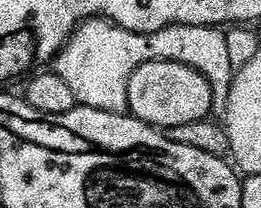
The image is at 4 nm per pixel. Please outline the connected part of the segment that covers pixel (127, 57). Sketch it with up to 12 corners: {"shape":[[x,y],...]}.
{"shape":[[89,18],[54,71],[82,108],[128,112],[128,80],[173,60],[228,109],[235,76],[219,27],[138,34]]}

